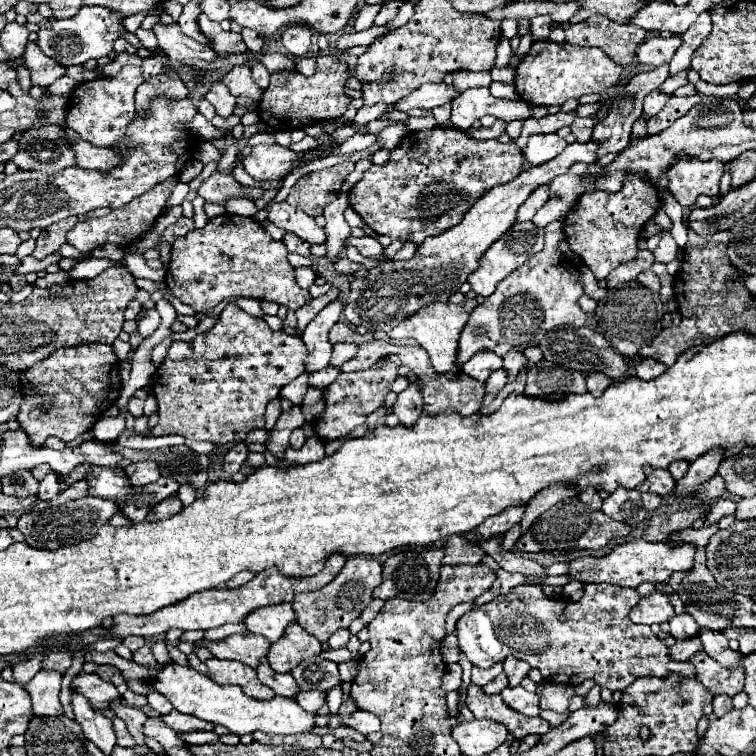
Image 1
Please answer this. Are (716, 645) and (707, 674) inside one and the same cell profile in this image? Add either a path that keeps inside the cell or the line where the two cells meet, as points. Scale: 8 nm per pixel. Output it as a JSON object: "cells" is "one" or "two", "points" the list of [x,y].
{"cells":"two","points":[[703,649],[710,658],[716,660],[724,668],[734,669],[743,666]]}

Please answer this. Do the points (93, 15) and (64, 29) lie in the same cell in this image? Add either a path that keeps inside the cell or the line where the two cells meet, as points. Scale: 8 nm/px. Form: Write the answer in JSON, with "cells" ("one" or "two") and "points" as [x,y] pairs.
{"cells":"one","points":[[78,26]]}

